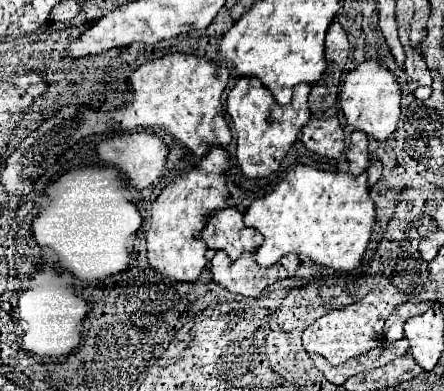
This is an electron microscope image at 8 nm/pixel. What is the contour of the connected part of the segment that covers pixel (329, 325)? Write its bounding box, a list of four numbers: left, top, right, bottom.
[302,282,404,364]

